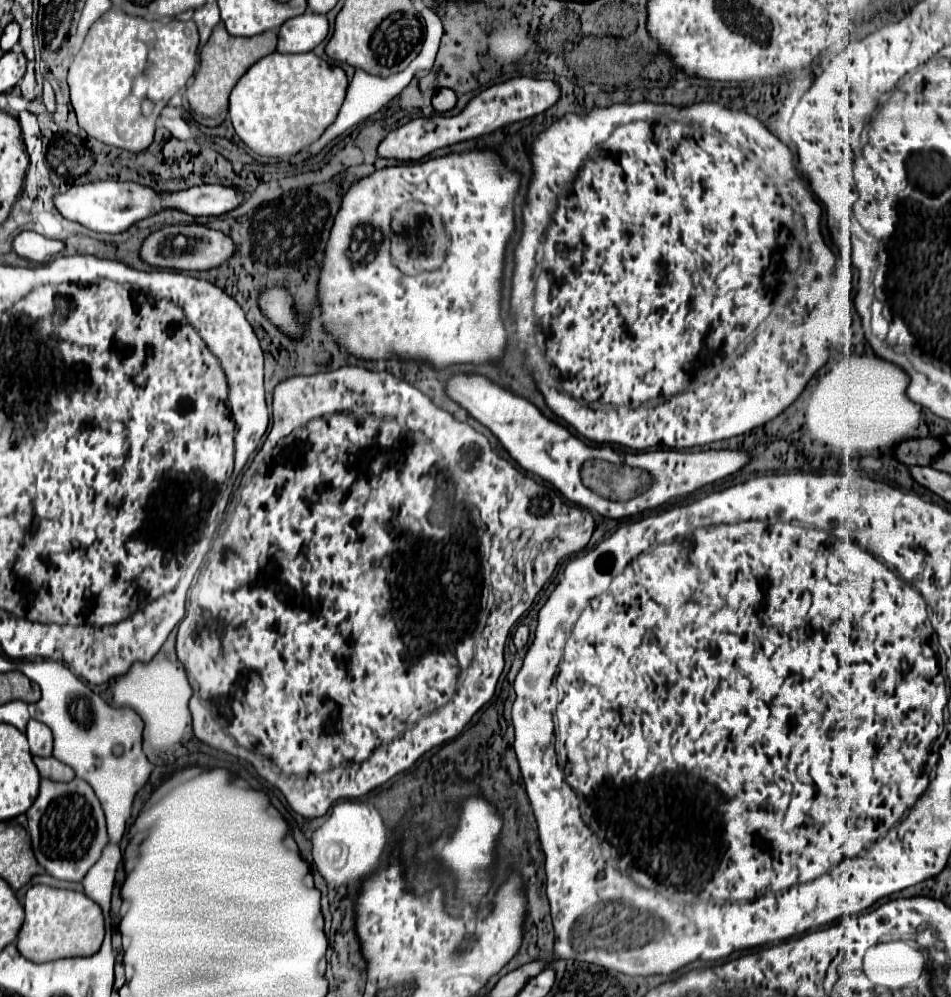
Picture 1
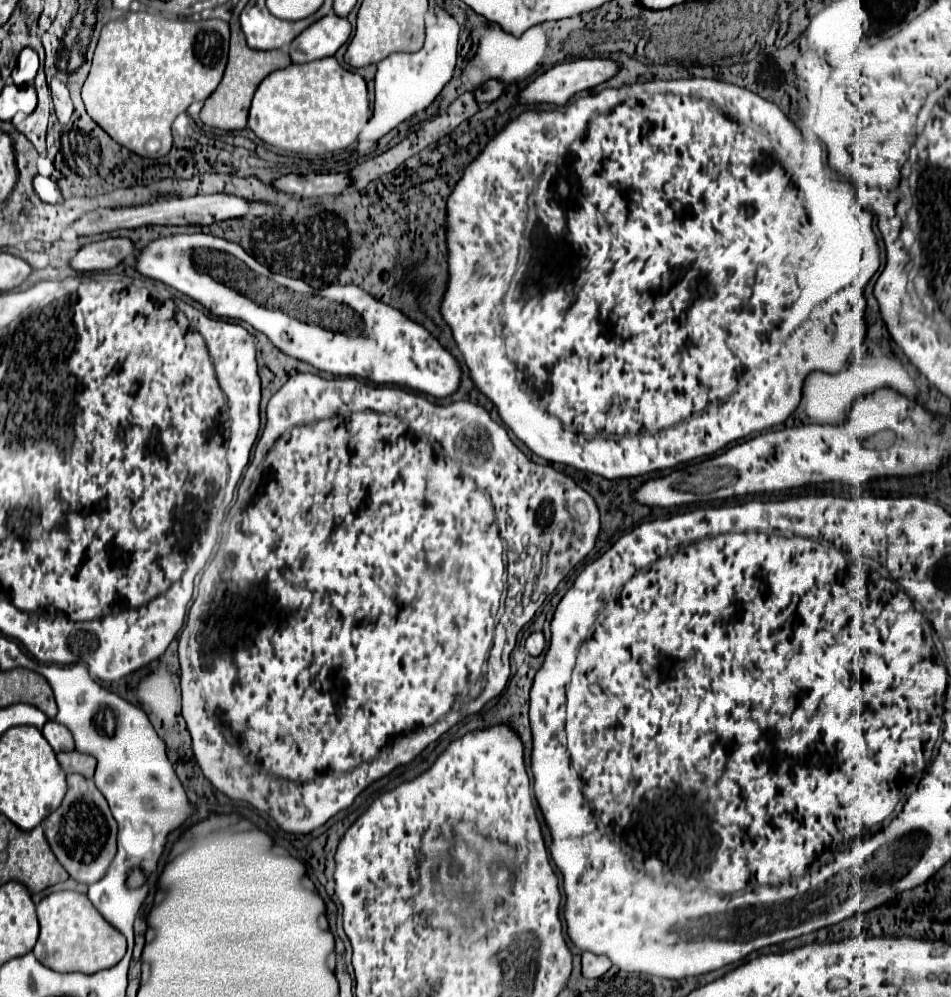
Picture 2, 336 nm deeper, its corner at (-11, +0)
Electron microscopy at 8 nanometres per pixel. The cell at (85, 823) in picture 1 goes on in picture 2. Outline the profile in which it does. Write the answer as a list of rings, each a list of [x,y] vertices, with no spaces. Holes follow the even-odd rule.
[[[68,774],[66,782],[68,792],[64,796],[64,802],[42,822],[44,836],[58,862],[70,874],[70,878],[82,884],[94,884],[106,874],[110,862],[116,856],[118,824],[94,780],[80,774]]]

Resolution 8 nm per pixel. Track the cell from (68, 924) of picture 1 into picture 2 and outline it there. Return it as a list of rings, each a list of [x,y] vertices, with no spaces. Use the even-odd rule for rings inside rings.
[[[72,890],[54,892],[38,904],[40,936],[34,946],[34,956],[56,972],[84,972],[94,974],[116,966],[126,952],[126,938],[108,920],[104,920],[86,894]]]

